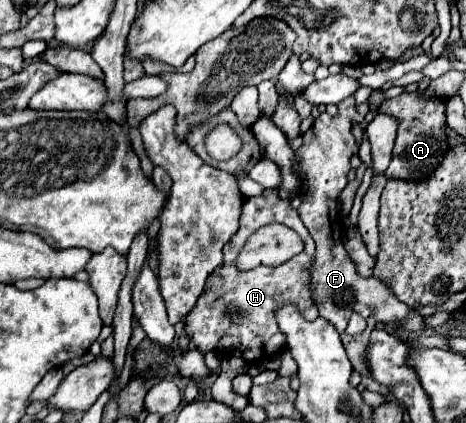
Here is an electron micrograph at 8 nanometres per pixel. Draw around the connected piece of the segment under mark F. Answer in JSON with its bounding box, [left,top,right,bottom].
[298,97,425,376]

